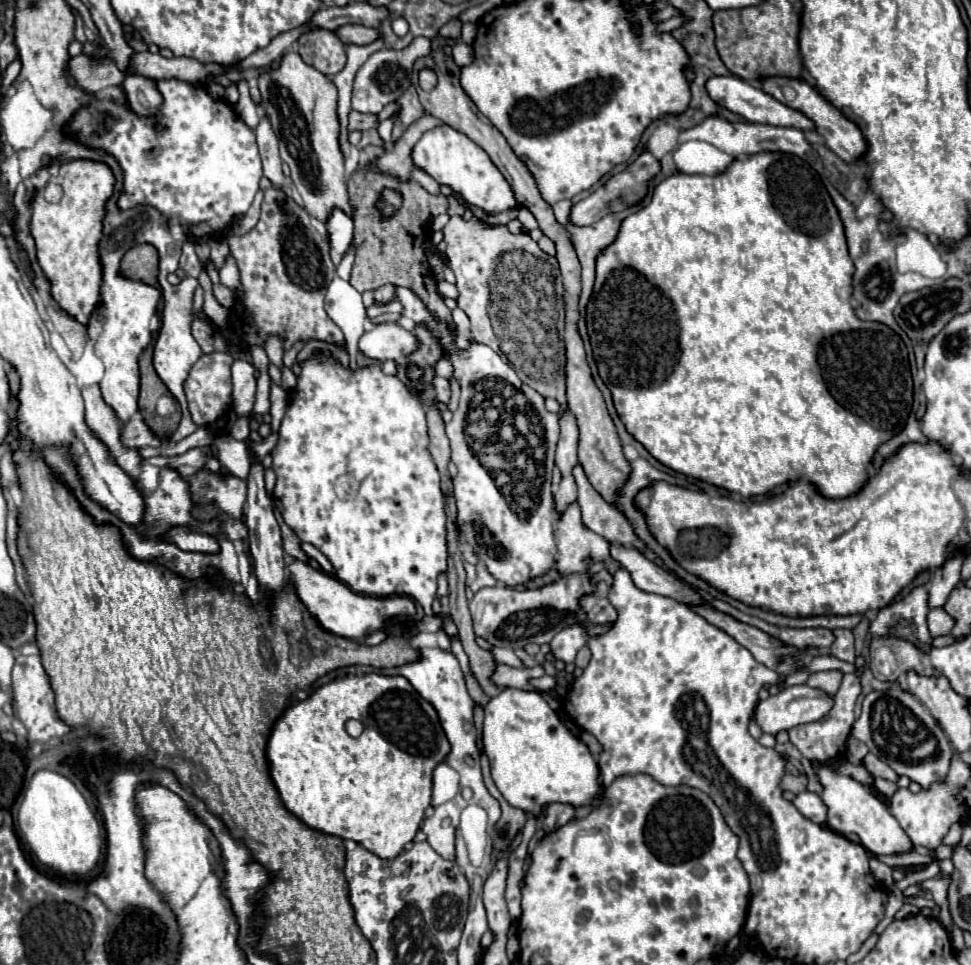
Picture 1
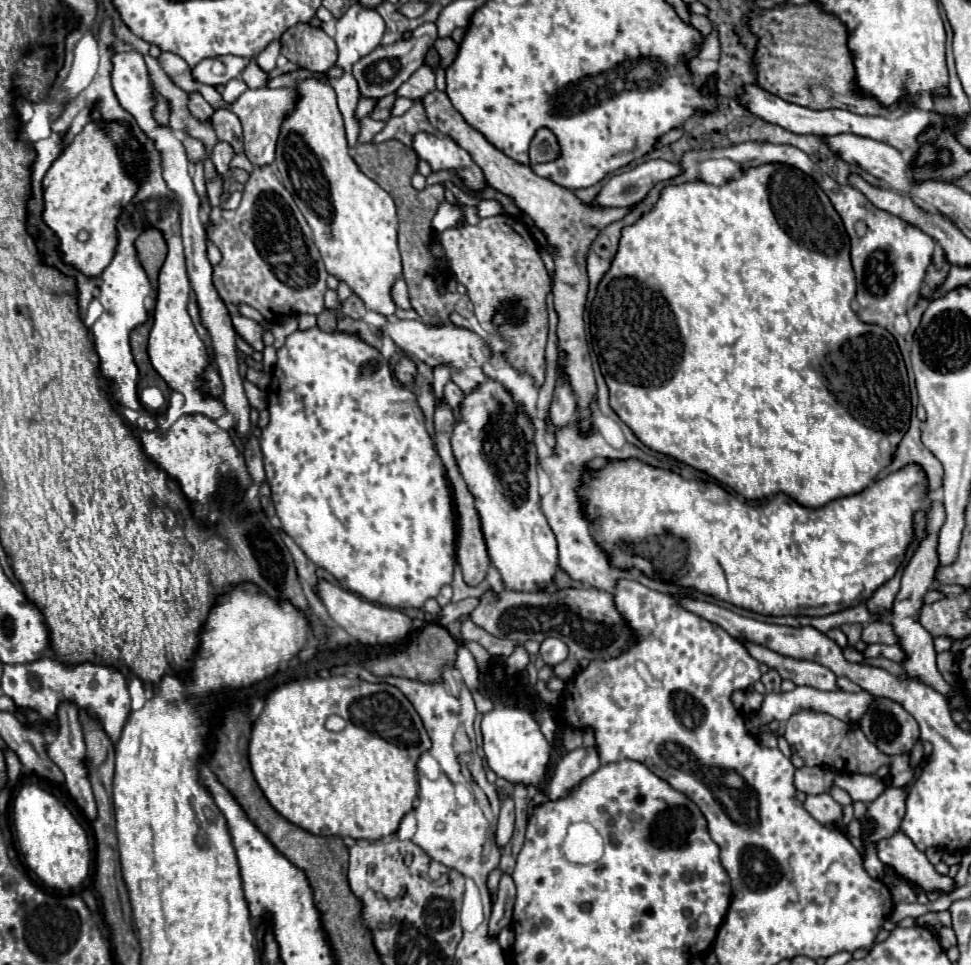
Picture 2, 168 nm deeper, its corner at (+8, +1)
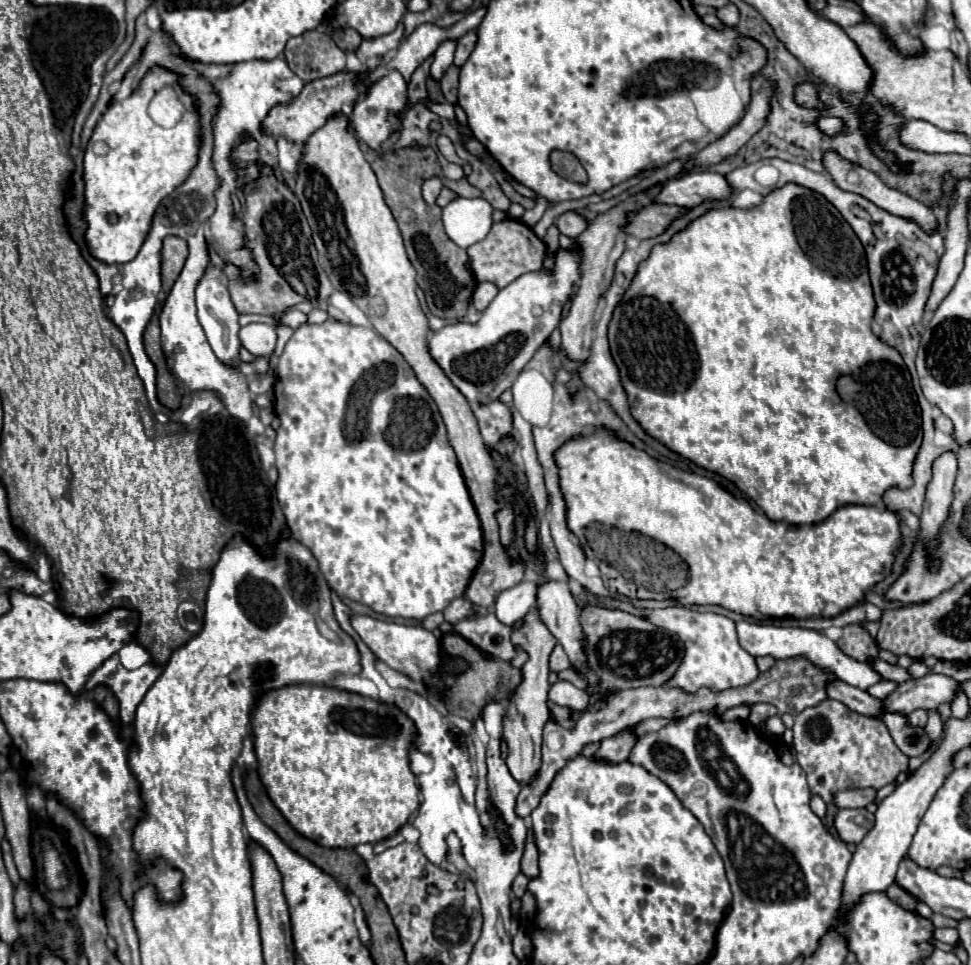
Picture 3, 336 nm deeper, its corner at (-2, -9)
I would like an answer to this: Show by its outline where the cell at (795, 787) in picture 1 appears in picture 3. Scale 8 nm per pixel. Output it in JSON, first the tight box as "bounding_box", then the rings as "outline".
{"bounding_box":[833,788,875,808],"outline":[[[873,788],[843,790],[843,792],[835,792],[833,804],[837,808],[863,808],[863,806],[871,804],[873,798],[875,798],[875,790]]]}

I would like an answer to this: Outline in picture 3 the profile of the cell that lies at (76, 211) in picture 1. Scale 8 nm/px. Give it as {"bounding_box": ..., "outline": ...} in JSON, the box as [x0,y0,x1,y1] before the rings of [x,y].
{"bounding_box":[85,68,199,264],"outline":[[[163,68],[149,70],[137,92],[107,108],[85,148],[85,242],[91,246],[93,258],[99,262],[123,264],[133,260],[149,232],[157,204],[171,194],[197,164],[199,122],[195,100],[191,96],[181,96],[185,112],[173,128],[155,124],[147,114],[153,96],[161,88],[173,84],[177,84],[177,80],[171,72]]]}

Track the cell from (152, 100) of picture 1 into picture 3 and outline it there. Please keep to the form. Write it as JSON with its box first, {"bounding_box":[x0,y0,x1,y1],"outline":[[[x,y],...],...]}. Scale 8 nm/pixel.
{"bounding_box":[195,262,241,368],"outline":[[[213,262],[205,268],[205,272],[203,272],[203,276],[201,276],[201,280],[199,280],[197,288],[195,288],[195,300],[197,300],[197,316],[199,316],[199,322],[201,322],[203,330],[205,330],[205,336],[209,340],[215,356],[225,366],[239,368],[239,364],[241,364],[241,358],[239,358],[241,342],[237,338],[239,328],[241,328],[239,326],[239,314],[237,314],[237,310],[235,310],[235,306],[231,302],[231,296],[229,296],[229,290],[227,290],[225,280],[221,276],[221,270],[215,268]]]}

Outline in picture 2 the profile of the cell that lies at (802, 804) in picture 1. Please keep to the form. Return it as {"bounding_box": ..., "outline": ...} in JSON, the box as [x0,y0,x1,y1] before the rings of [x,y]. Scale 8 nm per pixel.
{"bounding_box":[803,794,843,824],"outline":[[[819,794],[819,796],[807,796],[803,802],[805,810],[819,820],[821,824],[831,824],[831,822],[841,822],[843,818],[843,808],[837,804],[829,794]]]}

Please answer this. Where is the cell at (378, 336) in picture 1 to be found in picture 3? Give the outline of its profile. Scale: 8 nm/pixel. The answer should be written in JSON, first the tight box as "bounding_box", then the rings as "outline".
{"bounding_box":[427,250,579,406],"outline":[[[557,250],[555,272],[529,272],[499,290],[477,324],[457,322],[427,336],[431,358],[441,366],[453,386],[471,406],[497,400],[515,382],[535,350],[561,322],[563,304],[571,298],[571,286],[579,280],[579,258],[573,252]]]}

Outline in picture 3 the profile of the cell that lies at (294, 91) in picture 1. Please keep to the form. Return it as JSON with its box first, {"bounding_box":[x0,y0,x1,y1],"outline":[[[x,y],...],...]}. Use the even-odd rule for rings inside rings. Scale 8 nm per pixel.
{"bounding_box":[295,112,525,608],"outline":[[[343,112],[331,116],[323,128],[315,130],[305,140],[301,158],[297,162],[295,196],[303,206],[307,222],[313,230],[315,248],[335,290],[347,294],[369,316],[373,328],[407,360],[417,380],[423,384],[441,412],[449,444],[457,454],[461,474],[465,478],[483,530],[483,558],[467,586],[465,596],[473,604],[489,608],[495,604],[497,594],[523,580],[525,570],[523,564],[509,562],[509,556],[515,556],[517,550],[511,548],[507,554],[499,542],[499,526],[495,520],[499,504],[493,498],[497,470],[489,450],[483,444],[483,438],[479,436],[477,420],[465,396],[451,384],[451,380],[435,364],[427,350],[429,326],[415,296],[415,268],[407,258],[403,236],[391,214],[391,208],[387,208],[379,182],[369,162],[363,158],[349,118]],[[483,572],[493,572],[491,586],[481,584]]]}

